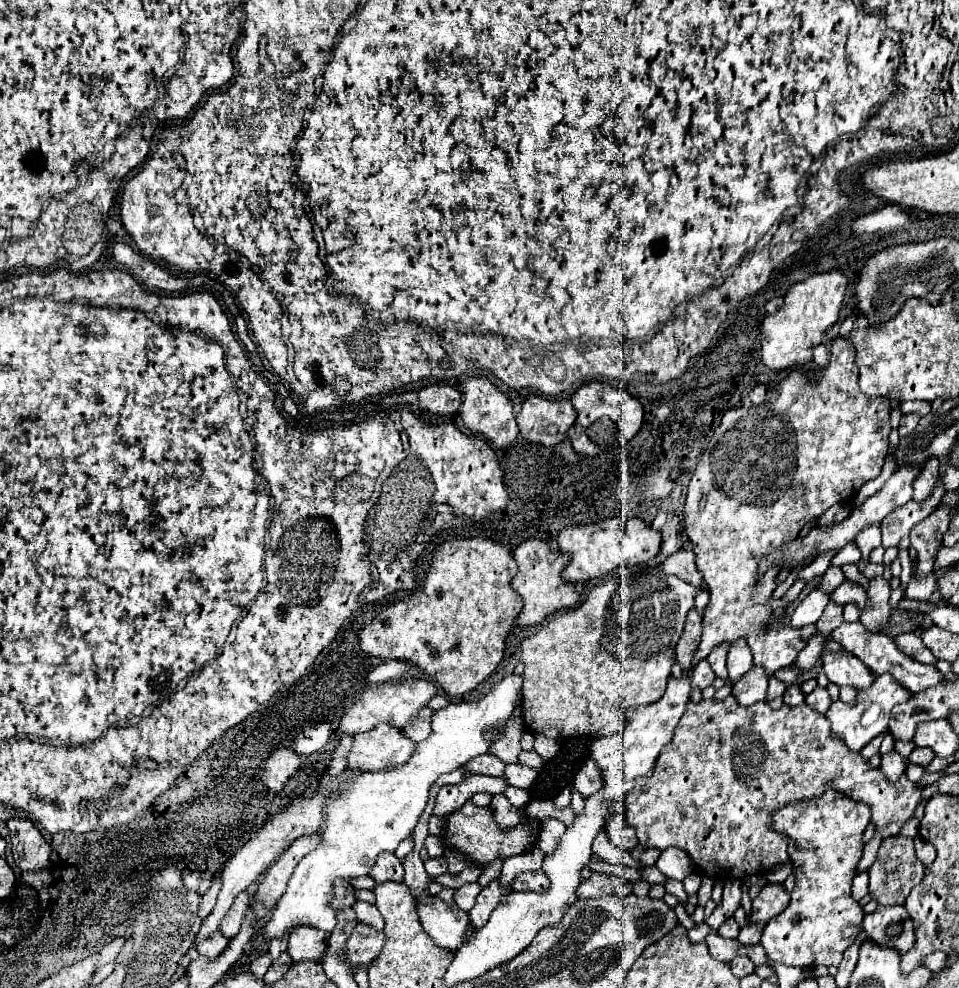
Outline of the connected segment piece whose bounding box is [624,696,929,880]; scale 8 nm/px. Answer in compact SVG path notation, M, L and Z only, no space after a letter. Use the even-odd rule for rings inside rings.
M729 696L725 700L687 702L685 714L677 724L671 742L665 744L659 754L655 772L643 776L643 780L639 780L639 784L627 794L624 814L635 828L641 846L655 846L659 850L679 846L691 856L695 868L703 876L709 876L711 880L743 880L751 874L771 870L777 864L791 862L787 836L771 832L771 824L767 824L767 820L771 820L771 810L775 812L775 808L783 808L783 804L799 804L799 800L819 796L827 784L835 784L843 796L867 804L871 808L875 834L881 834L883 840L901 834L901 828L913 818L913 812L923 798L923 790L929 786L911 782L907 774L901 774L897 782L889 784L877 768L871 768L867 760L859 756L859 752L851 752L839 738L833 738L829 734L827 718L807 704L797 708L783 704L773 710L767 702L741 706Z

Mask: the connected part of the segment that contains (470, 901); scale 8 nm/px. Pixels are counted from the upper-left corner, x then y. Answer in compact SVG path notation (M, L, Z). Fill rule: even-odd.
M463 884L459 890L455 890L455 896L453 896L453 902L459 910L463 912L469 912L475 904L475 898L477 894L481 892L481 888L477 884Z

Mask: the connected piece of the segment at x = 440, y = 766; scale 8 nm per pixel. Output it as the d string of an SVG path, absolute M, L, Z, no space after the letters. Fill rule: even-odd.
M509 674L479 702L451 704L437 710L431 722L433 734L425 742L419 742L417 752L409 758L409 762L397 766L395 770L365 772L351 778L337 790L325 810L323 842L295 866L285 894L263 928L265 942L281 938L295 926L313 926L325 932L335 928L335 910L329 904L333 898L335 878L369 876L379 854L397 850L399 842L405 840L417 826L429 800L429 788L437 782L437 778L453 772L471 758L489 752L493 740L487 740L485 734L493 732L497 724L505 724L511 718L521 684L523 676Z

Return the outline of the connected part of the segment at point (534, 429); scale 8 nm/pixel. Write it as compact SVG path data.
M529 396L517 414L517 426L525 440L543 444L547 448L557 446L567 430L575 422L575 410L569 400L549 400L541 396Z

